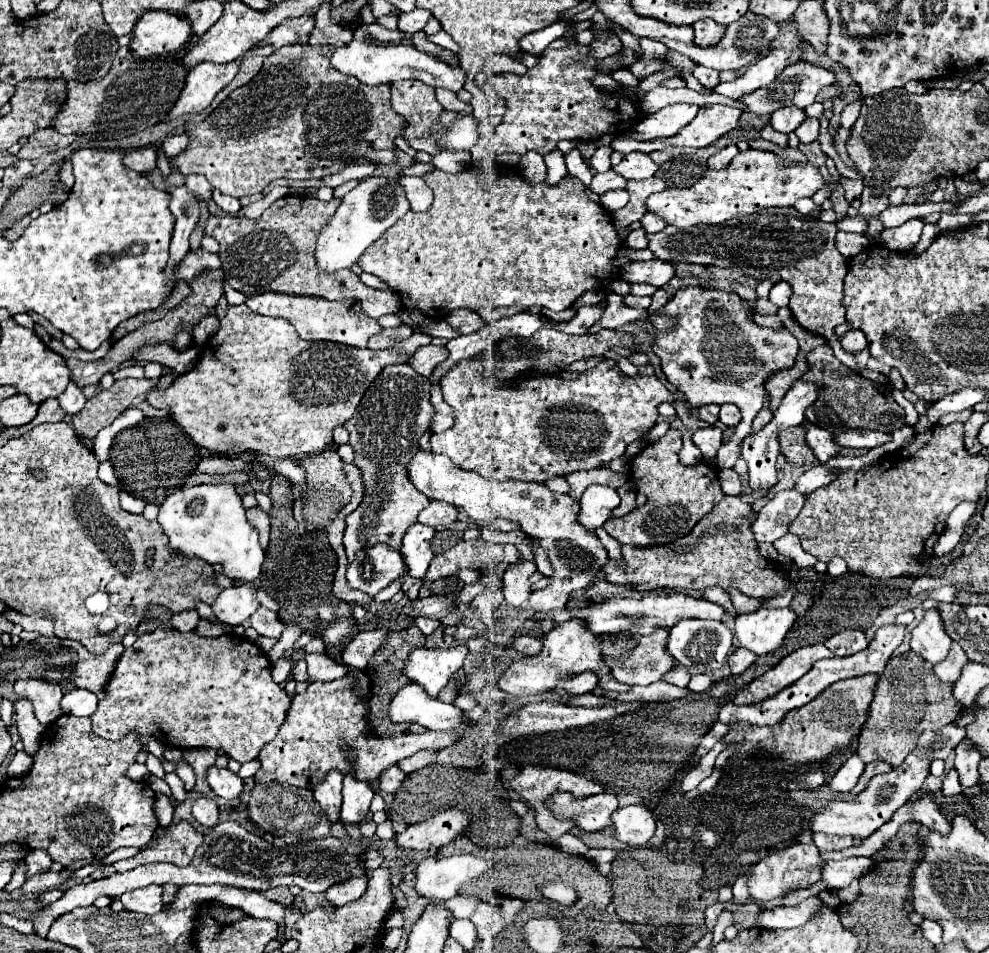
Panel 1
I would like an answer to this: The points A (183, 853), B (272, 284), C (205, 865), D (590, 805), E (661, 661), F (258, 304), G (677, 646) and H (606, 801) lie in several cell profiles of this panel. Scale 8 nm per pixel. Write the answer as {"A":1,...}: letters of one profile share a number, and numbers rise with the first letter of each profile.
{"A":1,"B":2,"C":3,"D":4,"E":5,"F":6,"G":7,"H":4}

